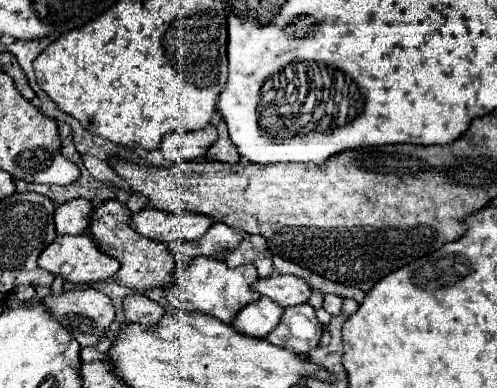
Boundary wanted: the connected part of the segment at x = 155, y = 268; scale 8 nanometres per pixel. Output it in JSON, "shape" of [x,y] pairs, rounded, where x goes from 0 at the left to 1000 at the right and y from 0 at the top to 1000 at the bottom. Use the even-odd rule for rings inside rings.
{"shape":[[[223,513],[223,518],[211,518],[199,539],[187,544],[183,580],[179,580],[179,601],[183,601],[187,621],[199,631],[199,642],[207,652],[215,652],[219,662],[231,662],[243,678],[243,693],[231,704],[231,724],[239,735],[260,740],[268,750],[280,750],[288,760],[304,745],[340,740],[344,724],[348,724],[352,668],[340,652],[336,631],[272,601],[260,585],[260,570],[264,570],[264,544],[256,539],[256,528]]]}

